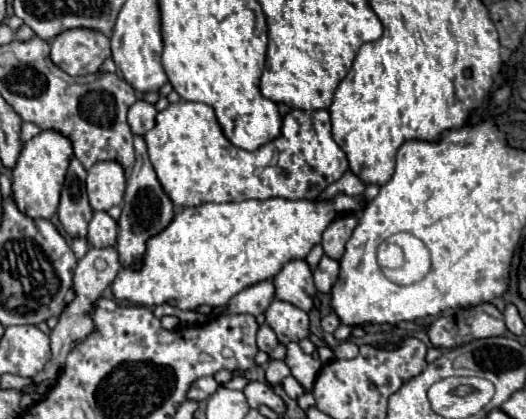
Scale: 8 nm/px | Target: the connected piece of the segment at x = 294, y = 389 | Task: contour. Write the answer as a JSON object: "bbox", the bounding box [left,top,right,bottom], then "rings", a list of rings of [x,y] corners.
{"bbox":[282,375,306,399],"rings":[[[288,375],[284,381],[282,381],[282,387],[284,387],[284,391],[288,393],[288,397],[292,397],[292,399],[298,399],[300,395],[304,395],[306,391],[304,391],[304,387],[292,377],[292,375]]]}

